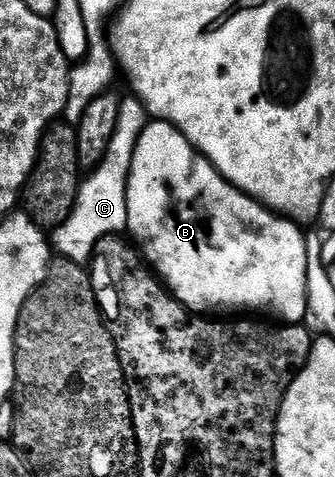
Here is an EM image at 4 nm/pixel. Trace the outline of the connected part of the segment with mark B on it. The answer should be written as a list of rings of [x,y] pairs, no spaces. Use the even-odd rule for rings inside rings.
[[[153,120],[146,125],[139,136],[135,156],[131,160],[129,173],[129,187],[127,188],[127,234],[137,241],[136,249],[154,266],[156,277],[160,278],[174,298],[183,303],[190,312],[213,312],[209,310],[262,310],[265,314],[274,314],[274,319],[285,324],[304,323],[305,313],[309,307],[309,243],[307,234],[298,223],[286,218],[270,207],[260,203],[251,195],[243,193],[236,186],[231,185],[212,166],[197,149],[176,130],[170,122]]]

